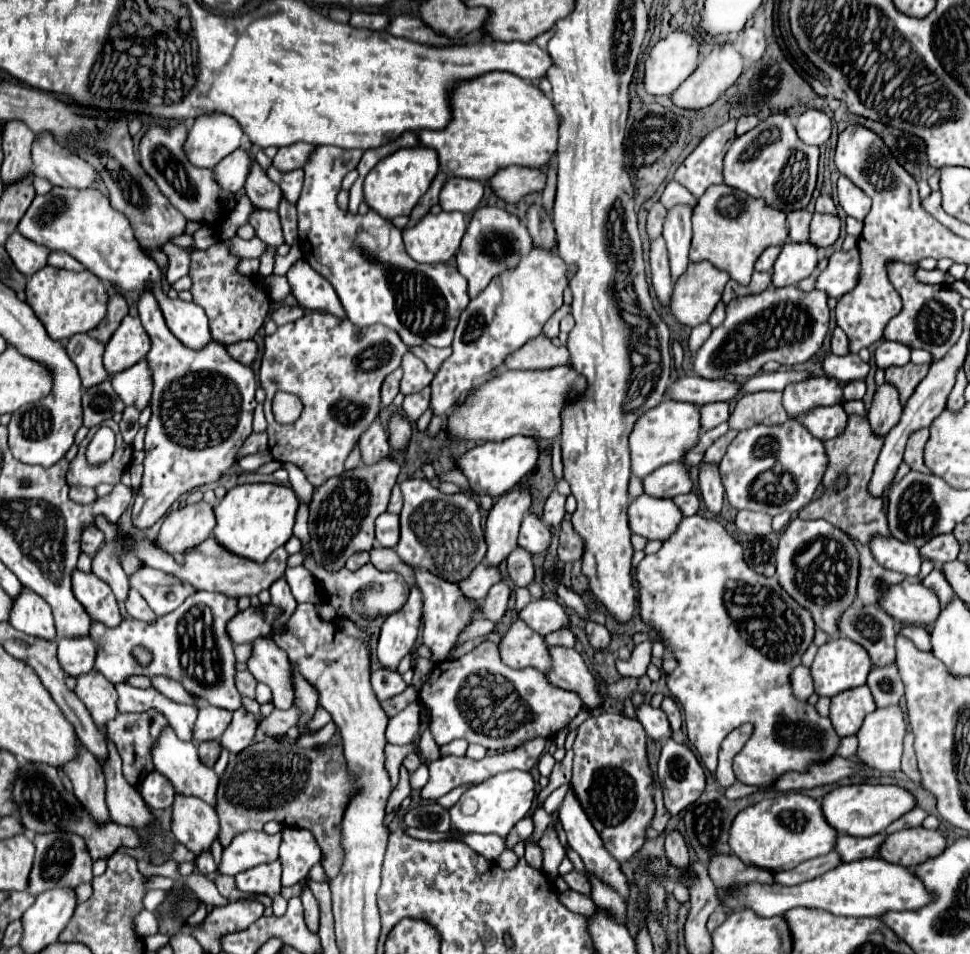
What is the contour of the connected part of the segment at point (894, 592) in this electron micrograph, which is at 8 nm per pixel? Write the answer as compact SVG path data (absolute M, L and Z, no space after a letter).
M915 579L891 587L879 607L903 625L933 625L939 617L939 599Z

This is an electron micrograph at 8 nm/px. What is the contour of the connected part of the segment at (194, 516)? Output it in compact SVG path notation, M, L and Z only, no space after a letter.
M199 501L171 511L161 525L157 545L181 561L185 549L199 545L215 527L215 511L209 503Z

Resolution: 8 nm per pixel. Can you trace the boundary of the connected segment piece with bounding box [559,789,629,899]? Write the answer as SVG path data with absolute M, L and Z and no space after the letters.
M573 789L567 791L567 795L565 795L565 799L563 799L561 807L559 807L559 819L561 819L563 829L565 829L565 833L567 833L569 847L581 855L587 873L595 873L595 875L603 877L607 883L611 883L611 885L623 895L623 899L627 899L627 895L629 895L629 891L627 891L627 879L625 879L625 875L621 873L621 869L619 869L619 865L615 863L615 859L613 859L613 857L607 853L607 849L603 847L603 841L601 841L599 833L595 833L595 827L591 825L591 821L587 821L587 815L583 813L583 807L579 805L579 799L575 797L575 791L573 791Z

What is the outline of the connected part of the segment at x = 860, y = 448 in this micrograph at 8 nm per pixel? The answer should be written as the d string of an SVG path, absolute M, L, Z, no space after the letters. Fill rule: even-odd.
M851 415L845 433L835 439L825 441L829 463L827 463L827 471L823 477L823 495L817 501L811 501L809 505L805 505L799 511L799 517L801 519L825 519L861 543L869 543L869 539L875 533L889 535L887 515L883 511L883 499L873 497L867 489L881 449L883 449L883 437L875 437L875 433L871 433L871 425L863 417ZM841 477L847 479L845 489L835 487L835 483Z

